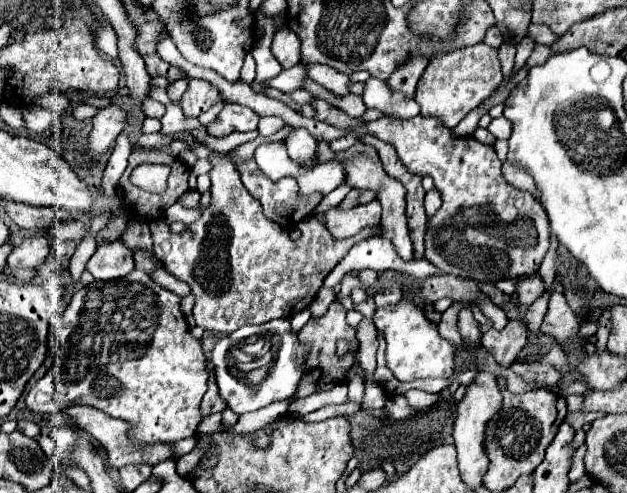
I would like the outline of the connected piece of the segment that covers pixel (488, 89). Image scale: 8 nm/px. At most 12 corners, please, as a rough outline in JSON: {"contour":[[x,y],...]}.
{"contour":[[499,48],[431,58],[415,102],[455,128],[501,82]]}

